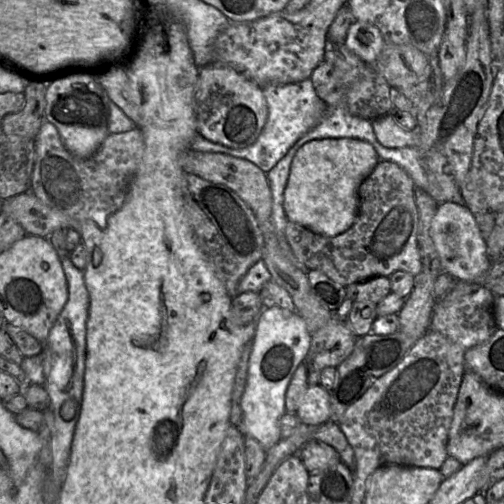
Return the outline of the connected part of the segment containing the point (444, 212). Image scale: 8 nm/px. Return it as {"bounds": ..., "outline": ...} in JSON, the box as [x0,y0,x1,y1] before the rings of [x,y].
{"bounds":[430,202,492,282],"outline":[[[454,202],[439,203],[432,219],[430,236],[439,255],[443,272],[465,282],[479,282],[491,270],[492,263],[487,253],[487,242],[475,217],[466,205]]]}

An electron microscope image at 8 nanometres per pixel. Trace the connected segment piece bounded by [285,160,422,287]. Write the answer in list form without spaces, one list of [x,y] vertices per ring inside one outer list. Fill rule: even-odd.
[[[380,160],[359,187],[359,209],[354,224],[345,232],[326,237],[288,220],[285,227],[287,242],[295,257],[309,270],[318,270],[333,281],[348,286],[377,276],[390,277],[396,271],[405,271],[416,277],[422,271],[417,234],[419,211],[415,202],[415,184],[399,165]]]

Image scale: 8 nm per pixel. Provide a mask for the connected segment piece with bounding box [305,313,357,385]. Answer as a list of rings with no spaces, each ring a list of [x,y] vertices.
[[[334,313],[333,317],[316,332],[305,358],[308,384],[320,385],[321,371],[328,366],[339,366],[353,351],[357,336],[346,320]]]

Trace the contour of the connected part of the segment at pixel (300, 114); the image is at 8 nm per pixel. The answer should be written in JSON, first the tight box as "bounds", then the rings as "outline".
{"bounds":[190,79,327,173],"outline":[[[311,79],[297,83],[265,85],[263,93],[267,102],[268,117],[261,134],[252,145],[243,149],[233,149],[211,142],[202,135],[197,135],[192,141],[190,149],[223,153],[246,159],[258,166],[264,173],[269,172],[303,135],[319,123],[327,106],[317,95]]]}

